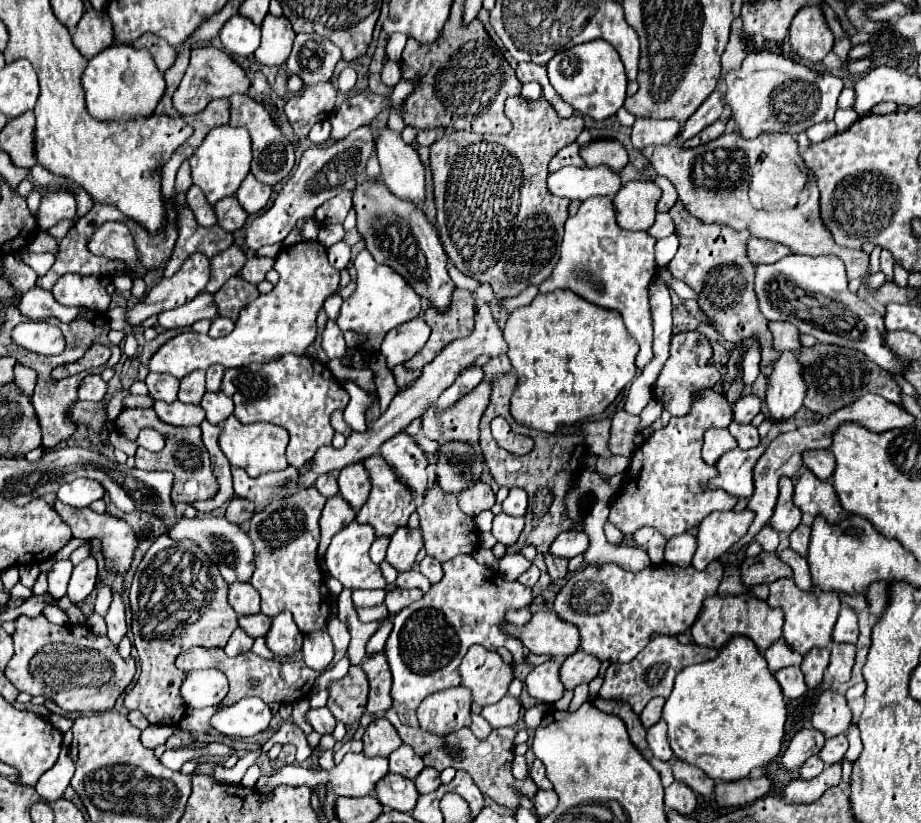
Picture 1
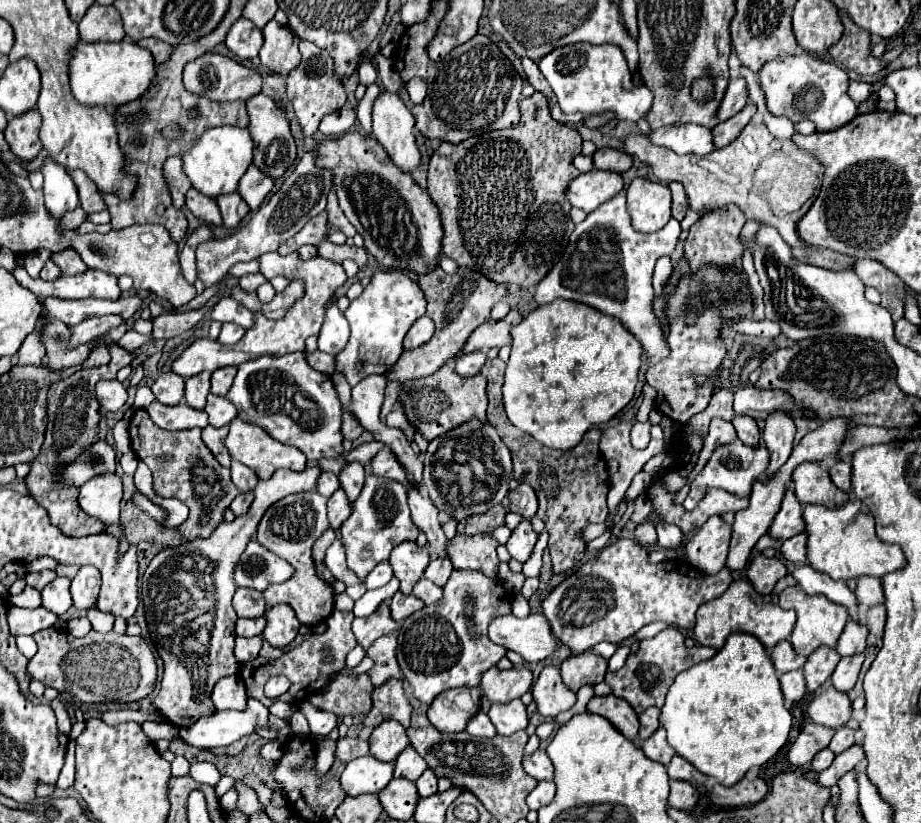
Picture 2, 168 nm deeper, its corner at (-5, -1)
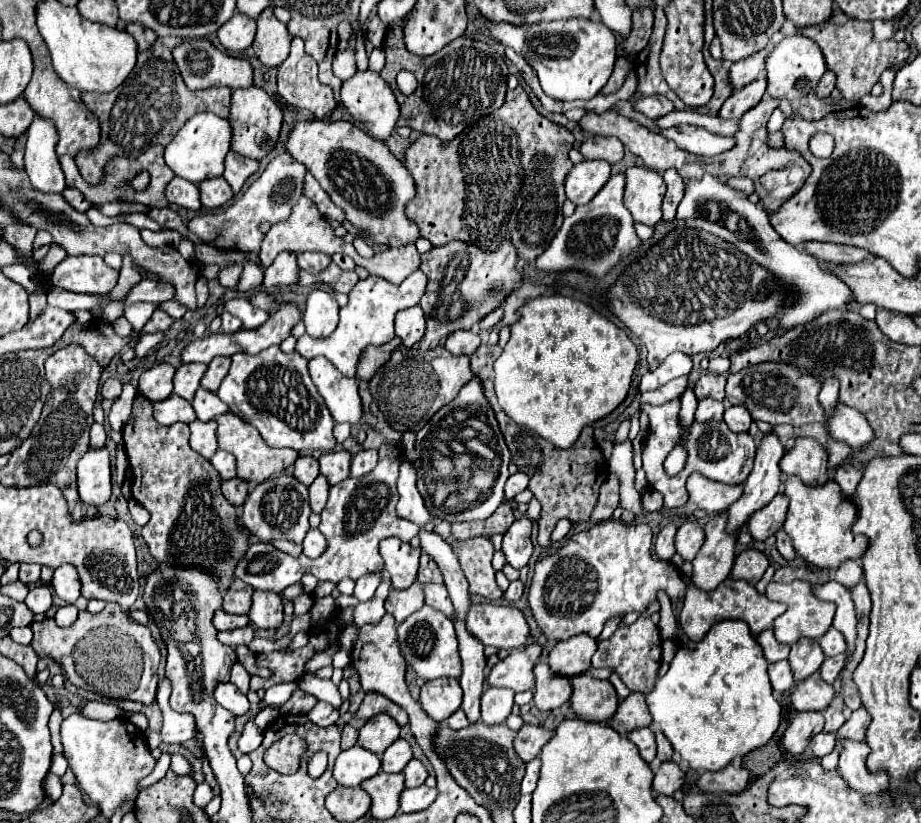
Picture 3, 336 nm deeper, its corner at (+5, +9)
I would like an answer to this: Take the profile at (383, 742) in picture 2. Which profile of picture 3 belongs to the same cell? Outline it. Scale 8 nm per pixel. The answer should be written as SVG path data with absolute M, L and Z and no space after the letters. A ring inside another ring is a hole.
M382 713L374 715L364 723L358 735L358 745L368 751L374 751L376 755L382 755L388 749L388 745L392 745L398 739L398 735L400 725L386 713Z

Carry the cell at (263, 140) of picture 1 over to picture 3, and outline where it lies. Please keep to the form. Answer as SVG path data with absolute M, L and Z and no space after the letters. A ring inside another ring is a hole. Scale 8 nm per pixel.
M248 87L248 89L236 89L232 93L232 107L230 107L230 117L228 117L234 137L232 137L232 151L240 153L242 157L248 159L264 159L274 145L278 143L280 127L282 127L282 111L280 107L266 95L260 87Z

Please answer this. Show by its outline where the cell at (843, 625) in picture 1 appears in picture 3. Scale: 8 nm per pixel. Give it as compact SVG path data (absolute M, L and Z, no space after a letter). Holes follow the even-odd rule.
M830 627L826 631L826 635L820 637L820 645L822 645L826 657L832 657L832 655L838 655L838 653L844 653L846 651L846 639L834 627Z

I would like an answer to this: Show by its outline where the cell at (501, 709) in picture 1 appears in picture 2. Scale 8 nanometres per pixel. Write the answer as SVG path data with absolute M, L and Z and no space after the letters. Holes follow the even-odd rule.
M516 699L510 703L496 703L490 707L488 717L492 719L496 733L498 735L512 735L520 729L526 729L528 725L528 715L526 715L526 705Z

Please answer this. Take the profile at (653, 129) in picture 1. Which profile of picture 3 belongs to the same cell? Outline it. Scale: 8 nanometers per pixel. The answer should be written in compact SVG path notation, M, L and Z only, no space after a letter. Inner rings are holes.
M676 125L670 129L662 129L660 135L666 139L672 139L680 149L686 149L686 151L702 155L702 157L704 155L712 157L712 155L718 155L718 153L734 147L732 137L720 137L720 135L714 135L696 125Z

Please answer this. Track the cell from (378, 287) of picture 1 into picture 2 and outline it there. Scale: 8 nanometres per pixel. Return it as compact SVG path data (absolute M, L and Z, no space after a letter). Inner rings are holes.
M376 271L364 293L350 303L346 319L350 321L352 335L346 347L336 355L336 371L340 371L350 387L360 383L372 373L386 373L402 355L402 341L412 323L426 313L426 297L416 281L400 271Z

